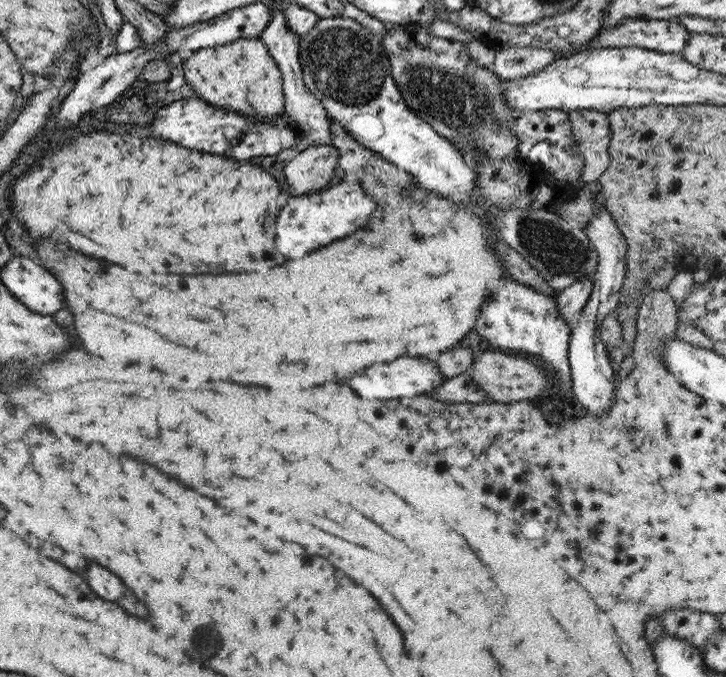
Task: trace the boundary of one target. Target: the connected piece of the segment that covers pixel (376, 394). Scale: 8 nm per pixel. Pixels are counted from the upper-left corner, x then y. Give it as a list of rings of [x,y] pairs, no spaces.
[[[397,358],[389,364],[373,364],[369,368],[365,368],[363,372],[351,376],[347,380],[347,386],[357,392],[361,398],[402,398],[417,395],[428,395],[428,393],[437,386],[442,386],[445,379],[435,368],[435,364],[431,364],[425,358]]]

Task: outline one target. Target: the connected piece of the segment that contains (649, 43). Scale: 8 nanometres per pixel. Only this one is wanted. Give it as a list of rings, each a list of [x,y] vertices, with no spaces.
[[[630,19],[622,21],[613,29],[601,29],[595,36],[593,36],[584,46],[568,50],[555,50],[553,52],[553,59],[571,55],[576,51],[582,49],[593,49],[595,47],[601,48],[621,48],[621,47],[639,47],[650,51],[660,53],[681,53],[685,48],[685,42],[689,40],[690,32],[687,31],[676,20],[644,20],[644,19]]]

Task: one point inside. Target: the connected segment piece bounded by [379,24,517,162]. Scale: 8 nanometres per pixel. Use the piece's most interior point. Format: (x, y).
(463, 103)

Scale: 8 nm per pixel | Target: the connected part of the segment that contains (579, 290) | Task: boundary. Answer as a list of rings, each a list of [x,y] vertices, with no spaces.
[[[585,275],[558,292],[554,302],[561,319],[571,322],[580,313],[591,294],[593,278],[594,275]]]

